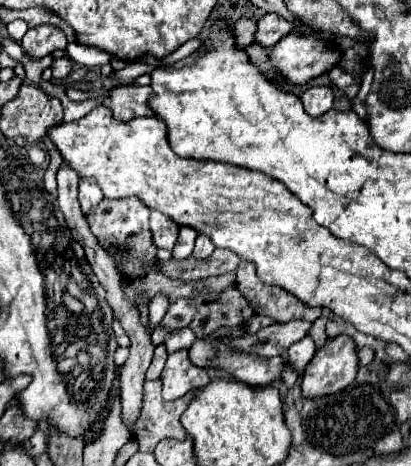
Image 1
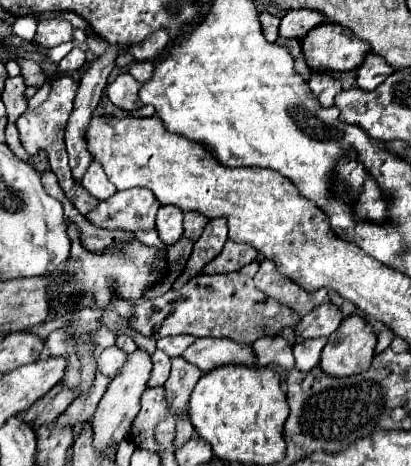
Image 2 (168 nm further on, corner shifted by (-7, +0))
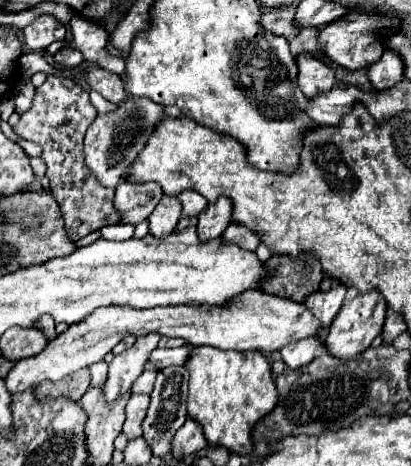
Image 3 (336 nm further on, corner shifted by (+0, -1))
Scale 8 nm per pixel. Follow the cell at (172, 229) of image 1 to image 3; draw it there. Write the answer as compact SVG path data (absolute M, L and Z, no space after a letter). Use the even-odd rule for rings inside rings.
M163 195L159 205L149 215L149 233L155 237L165 237L175 231L181 217L181 201L177 197Z

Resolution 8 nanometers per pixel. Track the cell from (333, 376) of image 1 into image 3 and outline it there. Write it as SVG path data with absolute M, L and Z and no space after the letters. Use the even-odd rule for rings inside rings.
M367 291L365 295L357 295L353 301L343 303L341 311L333 319L327 333L327 349L331 355L339 359L357 359L361 351L365 351L373 339L381 333L387 317L387 303L377 295L377 291Z

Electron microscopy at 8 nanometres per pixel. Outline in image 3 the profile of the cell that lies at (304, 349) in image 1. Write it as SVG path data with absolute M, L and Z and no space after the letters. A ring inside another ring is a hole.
M315 337L301 339L301 341L293 341L293 343L289 343L289 345L285 345L285 347L281 349L283 363L285 363L289 369L303 367L303 365L307 365L307 363L313 361L317 347L319 347L319 339L315 339Z

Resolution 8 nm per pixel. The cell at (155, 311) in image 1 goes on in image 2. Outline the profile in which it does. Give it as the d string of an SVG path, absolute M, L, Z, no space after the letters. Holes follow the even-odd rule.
M224 218L218 220L210 220L208 226L204 228L202 236L194 242L194 250L192 256L184 268L184 272L176 278L174 282L174 290L180 290L180 286L184 286L192 276L196 276L212 258L216 258L222 250L222 246L228 240L228 226Z

